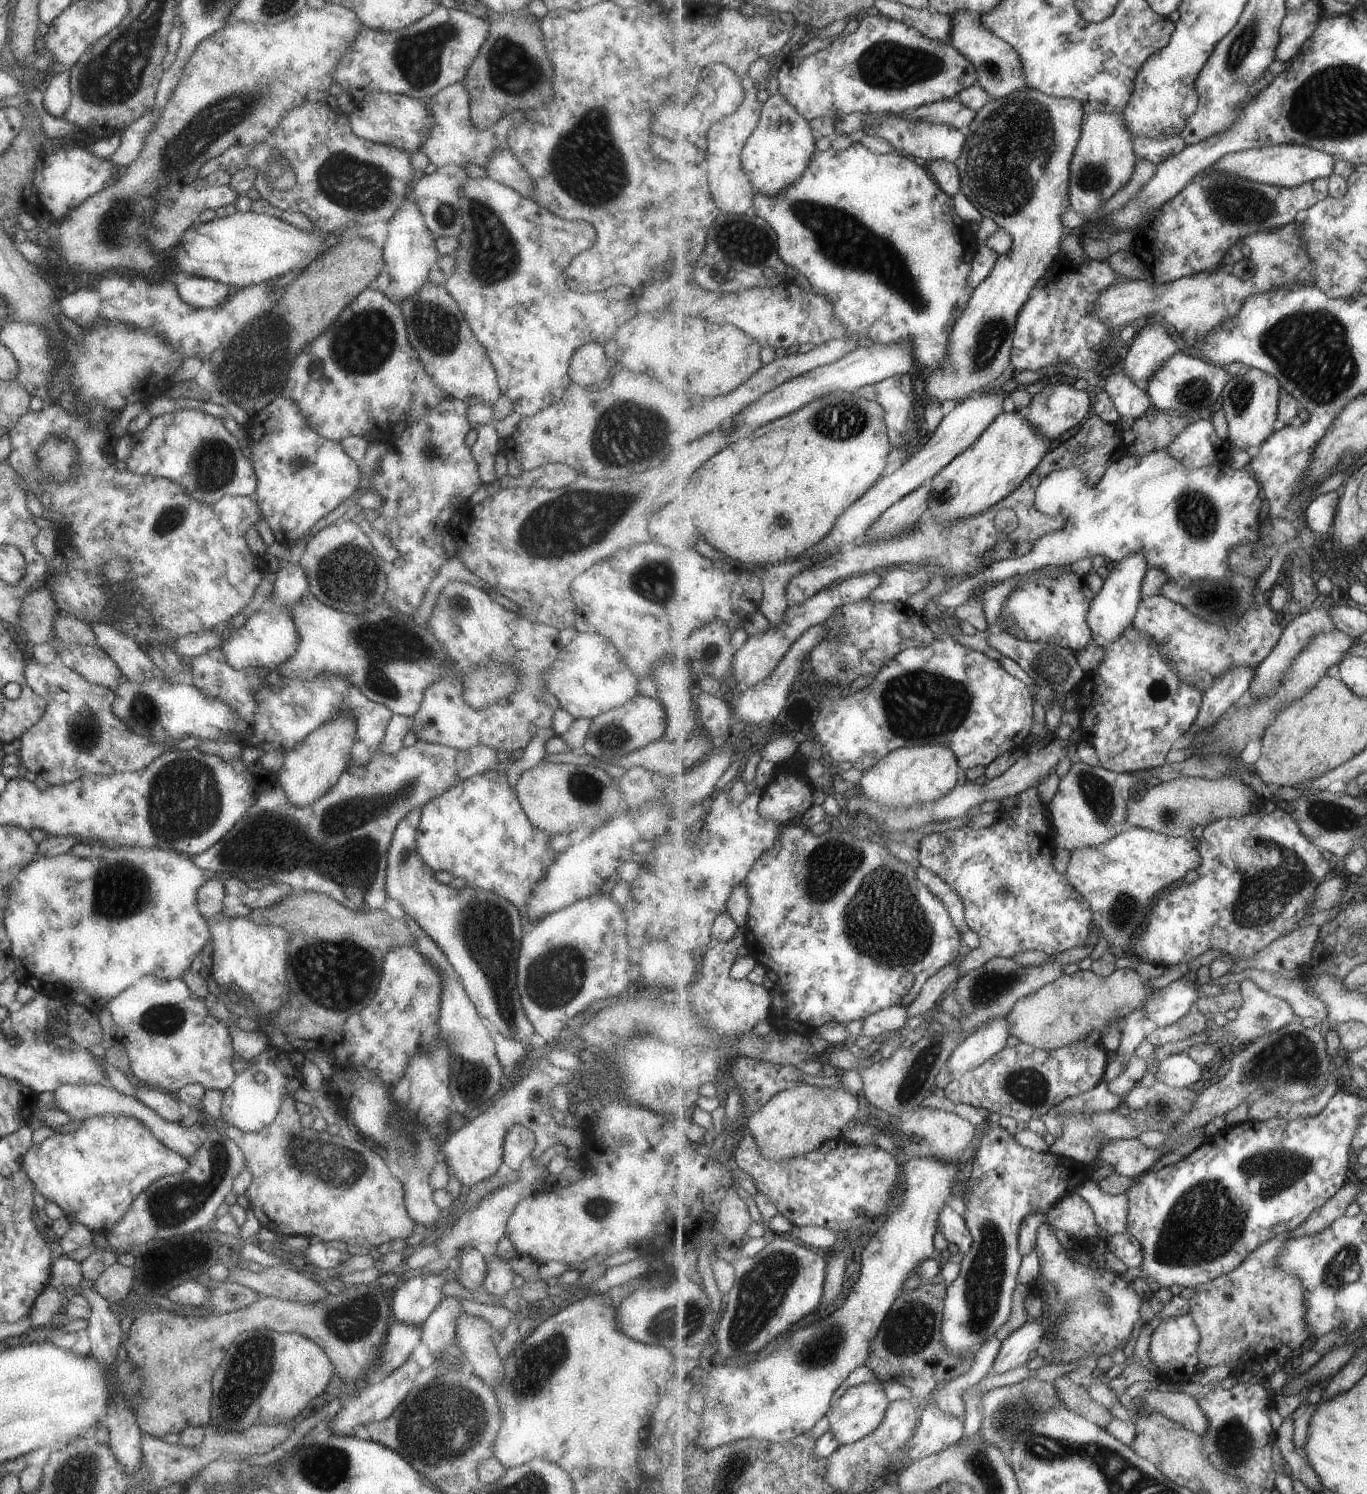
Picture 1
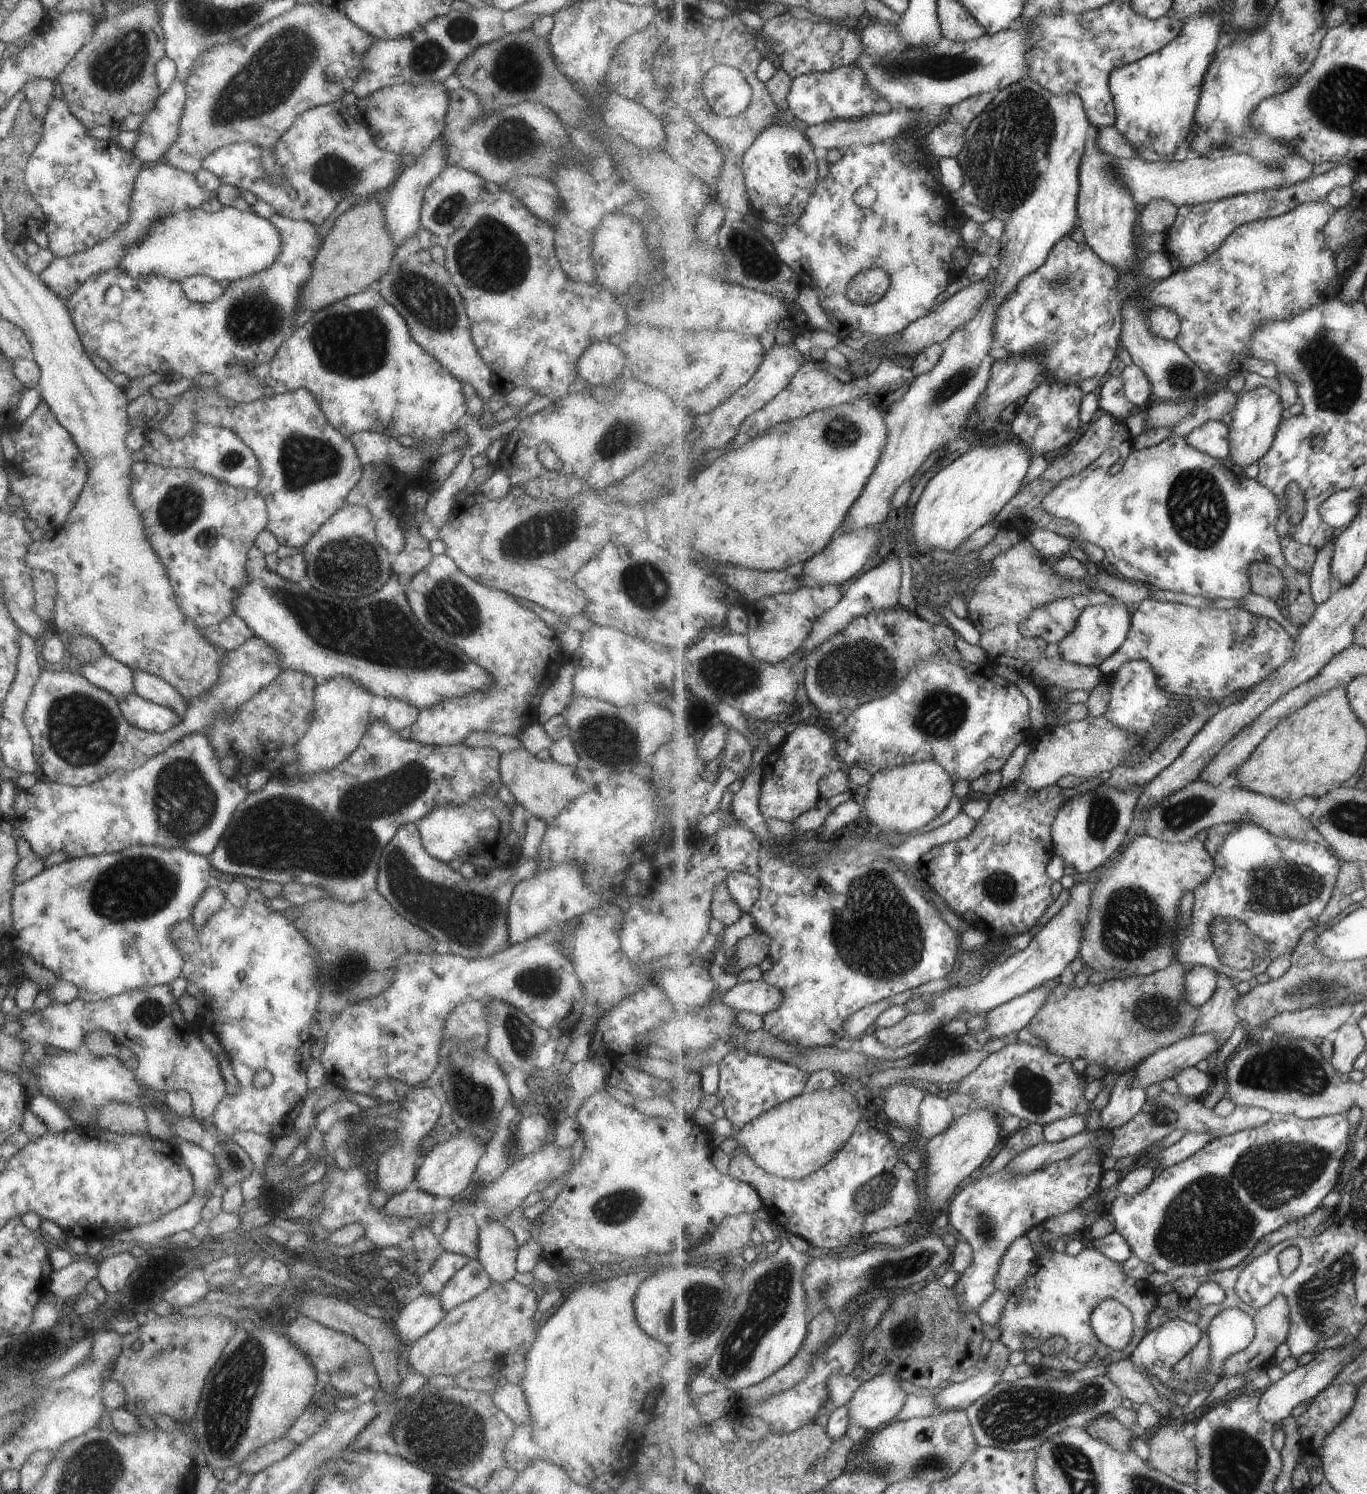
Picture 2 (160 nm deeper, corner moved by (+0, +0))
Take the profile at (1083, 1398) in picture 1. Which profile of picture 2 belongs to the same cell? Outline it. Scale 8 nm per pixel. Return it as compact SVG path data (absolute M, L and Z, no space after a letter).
M1103 1414L1087 1424L1087 1429L1093 1437L1099 1438L1117 1448L1120 1452L1131 1452L1133 1450L1133 1432L1125 1427L1111 1414Z

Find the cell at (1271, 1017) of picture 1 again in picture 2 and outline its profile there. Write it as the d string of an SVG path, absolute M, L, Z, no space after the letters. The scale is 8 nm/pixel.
M1213 1032L1187 1036L1176 1044L1171 1044L1161 1051L1155 1052L1148 1060L1141 1063L1135 1070L1137 1072L1137 1084L1139 1088L1147 1089L1153 1084L1158 1084L1167 1079L1175 1079L1175 1076L1207 1059L1211 1053L1221 1050Z

